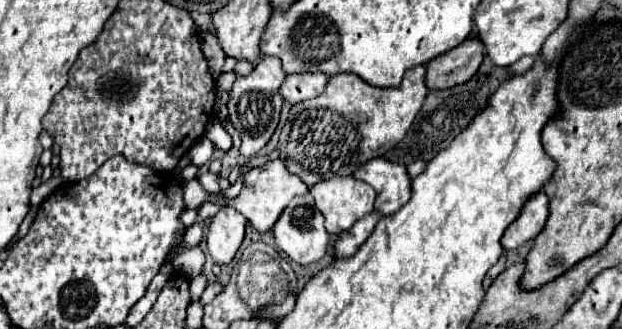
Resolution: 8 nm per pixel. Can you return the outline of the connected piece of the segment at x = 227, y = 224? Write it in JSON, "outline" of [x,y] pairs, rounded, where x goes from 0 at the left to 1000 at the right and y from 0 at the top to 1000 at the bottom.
{"outline":[[[373,626],[354,638],[338,669],[338,705],[331,717],[334,760],[347,802],[370,802],[392,729],[395,663]]]}

